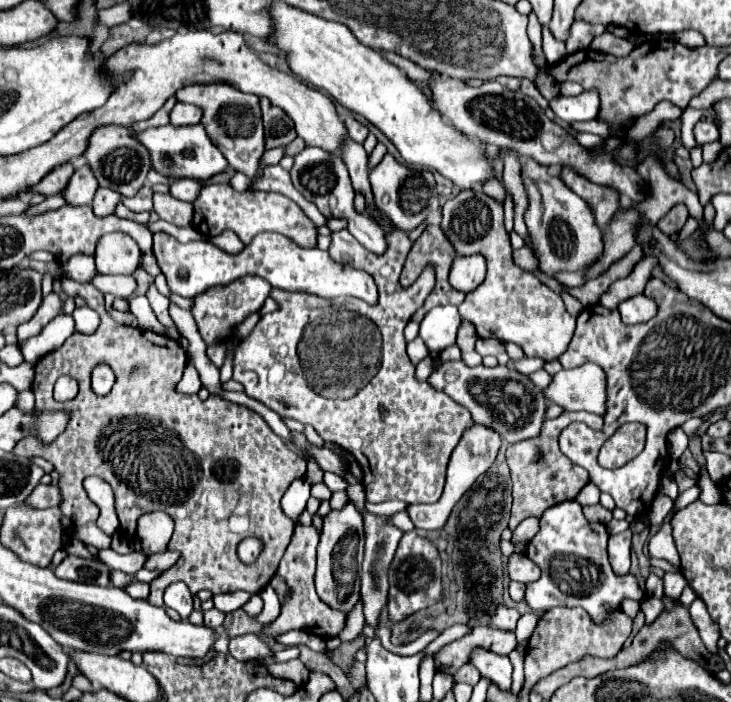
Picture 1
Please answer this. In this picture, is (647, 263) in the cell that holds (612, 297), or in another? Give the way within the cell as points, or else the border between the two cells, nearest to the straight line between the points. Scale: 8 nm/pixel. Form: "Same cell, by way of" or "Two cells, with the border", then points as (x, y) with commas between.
Same cell, by way of (632, 285)

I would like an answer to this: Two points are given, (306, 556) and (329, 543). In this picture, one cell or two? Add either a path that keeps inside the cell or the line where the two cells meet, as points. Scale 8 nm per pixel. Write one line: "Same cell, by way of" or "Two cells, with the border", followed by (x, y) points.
Two cells, with the border (320, 531), (316, 576), (314, 578), (316, 592), (329, 607), (341, 610), (347, 615)

